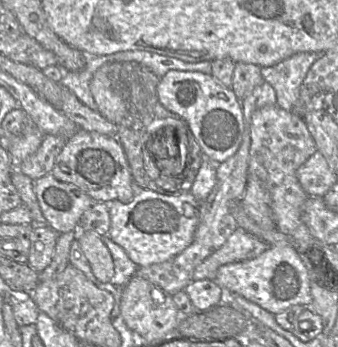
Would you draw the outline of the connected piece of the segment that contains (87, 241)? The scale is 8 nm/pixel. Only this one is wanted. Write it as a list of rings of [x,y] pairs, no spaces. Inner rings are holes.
[[[79,230],[75,241],[87,259],[96,279],[100,282],[110,282],[114,275],[114,264],[102,236],[91,231]]]

